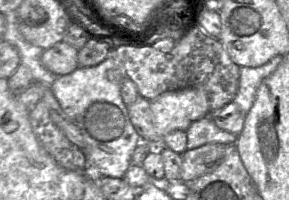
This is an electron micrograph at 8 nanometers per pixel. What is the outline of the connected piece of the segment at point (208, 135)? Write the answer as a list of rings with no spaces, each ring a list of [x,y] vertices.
[[[211,116],[194,121],[185,132],[187,135],[187,150],[209,143],[222,145],[236,144],[237,139],[236,135],[219,129]]]

